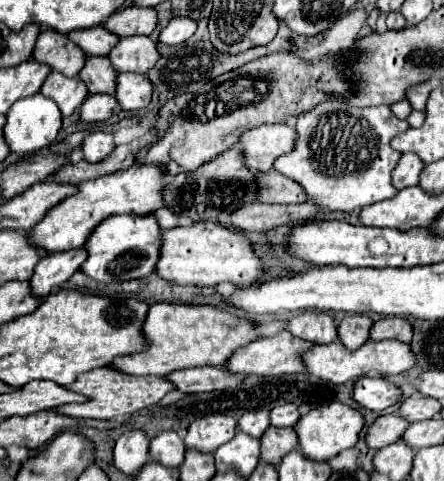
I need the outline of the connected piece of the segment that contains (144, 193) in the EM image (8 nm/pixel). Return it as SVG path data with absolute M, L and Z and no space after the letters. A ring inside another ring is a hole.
M134 163L124 171L116 171L92 181L84 181L78 185L76 195L70 195L68 199L64 199L64 203L52 207L52 211L48 211L48 215L40 223L36 223L32 231L28 231L28 241L32 241L34 247L44 249L46 253L78 249L86 243L92 229L110 215L118 215L118 213L152 215L156 209L160 209L164 205L160 193L162 181L166 183L166 173L160 167L138 165L138 163Z

